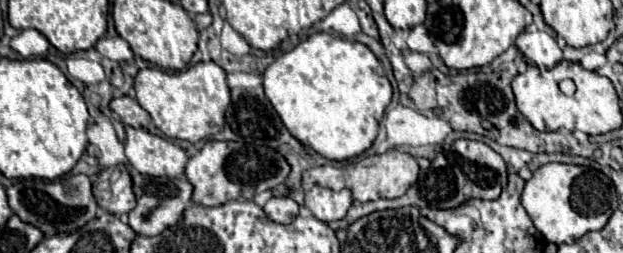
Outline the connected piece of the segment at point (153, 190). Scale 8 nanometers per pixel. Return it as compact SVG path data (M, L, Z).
M131 169L131 177L133 177L135 197L137 197L137 207L129 213L129 227L135 233L159 235L167 227L171 227L171 225L179 223L179 219L183 219L183 211L191 205L191 195L193 195L193 187L185 175L175 177L175 179L171 179L171 177L149 177L149 175L141 175L135 169Z

